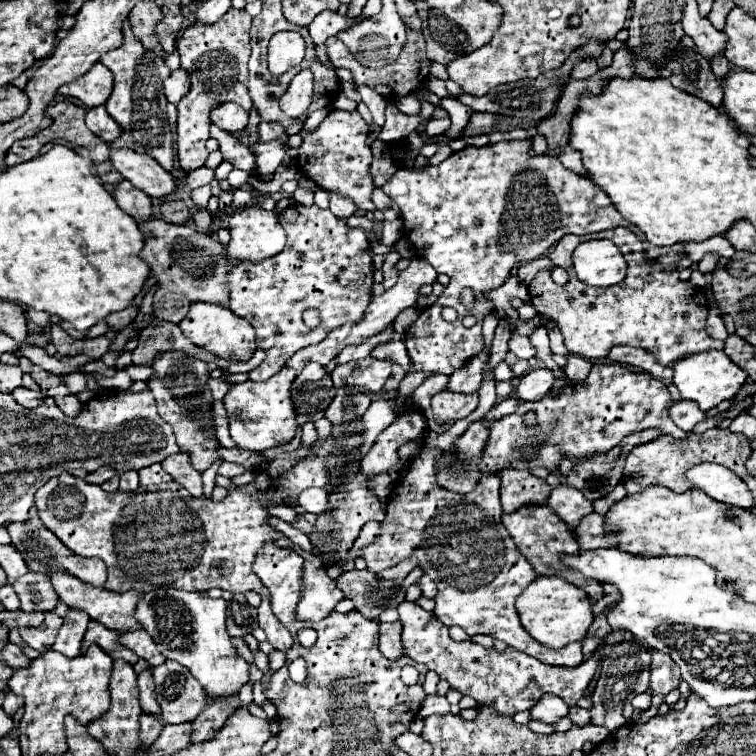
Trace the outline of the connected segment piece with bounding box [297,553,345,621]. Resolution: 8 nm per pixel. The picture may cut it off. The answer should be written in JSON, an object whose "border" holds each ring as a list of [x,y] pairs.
{"border":[[[301,553],[305,559],[305,575],[303,575],[303,597],[299,601],[299,619],[303,621],[321,621],[325,619],[335,605],[345,599],[345,595],[337,589],[337,583],[327,577],[327,569],[323,569],[321,559],[313,553]]]}

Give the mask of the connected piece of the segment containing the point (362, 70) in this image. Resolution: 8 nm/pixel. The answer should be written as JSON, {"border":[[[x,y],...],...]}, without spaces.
{"border":[[[407,29],[407,41],[401,49],[399,59],[393,61],[391,65],[381,67],[381,69],[369,69],[369,67],[361,65],[353,57],[353,53],[349,53],[349,49],[343,45],[343,41],[339,37],[331,37],[325,45],[327,45],[327,51],[329,51],[329,59],[333,61],[335,67],[349,69],[353,73],[353,80],[356,84],[369,85],[371,89],[381,89],[381,95],[385,95],[385,99],[389,99],[389,101],[395,101],[399,97],[405,97],[405,95],[413,93],[429,77],[431,61],[425,55],[425,39],[423,39],[423,33],[415,31],[415,29]]]}

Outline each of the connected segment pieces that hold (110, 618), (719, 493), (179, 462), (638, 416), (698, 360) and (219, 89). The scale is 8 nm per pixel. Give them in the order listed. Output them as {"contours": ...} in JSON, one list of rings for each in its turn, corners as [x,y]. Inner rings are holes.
{"contours":[[[[53,573],[51,581],[53,581],[53,587],[55,587],[55,591],[63,603],[67,603],[69,607],[73,607],[77,611],[85,611],[93,621],[103,623],[107,629],[113,629],[119,633],[141,629],[141,623],[135,619],[135,609],[137,609],[137,601],[141,599],[141,593],[137,593],[137,591],[115,593],[115,591],[107,591],[103,587],[85,585],[83,581],[69,577],[69,573]]],[[[717,463],[695,465],[685,473],[685,477],[715,501],[741,507],[741,509],[753,509],[755,505],[747,485],[731,469],[725,469]]],[[[187,453],[169,455],[169,457],[163,461],[163,469],[165,469],[177,483],[181,483],[193,497],[201,497],[201,495],[203,495],[201,473],[193,469]]],[[[617,363],[593,365],[587,379],[565,381],[555,397],[559,399],[553,399],[553,395],[547,393],[543,399],[533,401],[525,409],[521,407],[517,413],[495,421],[489,427],[489,441],[481,459],[483,473],[497,475],[501,469],[531,469],[535,465],[553,473],[559,469],[563,457],[581,461],[595,453],[607,453],[619,445],[623,437],[651,427],[657,427],[675,439],[687,437],[687,433],[681,431],[667,413],[671,403],[667,385],[649,373],[633,373]],[[527,411],[537,415],[537,425],[527,427],[523,423],[523,415]]],[[[715,349],[679,359],[675,363],[673,371],[675,371],[673,383],[677,385],[681,395],[689,401],[695,401],[701,411],[709,411],[713,407],[717,407],[721,401],[733,399],[747,381],[747,373],[741,367],[737,367],[723,351],[715,351]]],[[[229,9],[213,25],[189,27],[183,31],[183,37],[177,41],[177,51],[181,55],[181,65],[189,73],[191,89],[177,105],[179,121],[177,121],[177,157],[183,171],[193,171],[205,165],[207,161],[207,147],[205,141],[209,139],[209,111],[215,105],[233,101],[239,103],[243,109],[251,109],[251,97],[247,93],[247,61],[249,61],[249,29],[251,29],[251,15],[247,11]]]]}

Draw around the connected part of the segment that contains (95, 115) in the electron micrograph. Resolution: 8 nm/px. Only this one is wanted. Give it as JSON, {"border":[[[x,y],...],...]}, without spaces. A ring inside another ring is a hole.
{"border":[[[95,107],[95,109],[87,109],[87,117],[85,117],[85,123],[87,127],[99,135],[103,141],[111,143],[115,141],[117,137],[121,137],[121,129],[119,125],[109,117],[109,113],[105,111],[105,107]]]}

